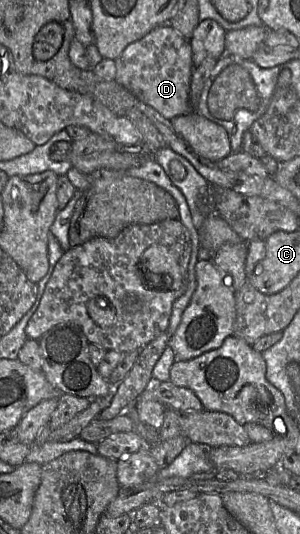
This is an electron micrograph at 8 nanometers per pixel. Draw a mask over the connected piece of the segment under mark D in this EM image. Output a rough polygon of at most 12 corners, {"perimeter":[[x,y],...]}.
{"perimeter":[[169,24],[127,45],[115,81],[165,118],[194,111],[191,44]]}

